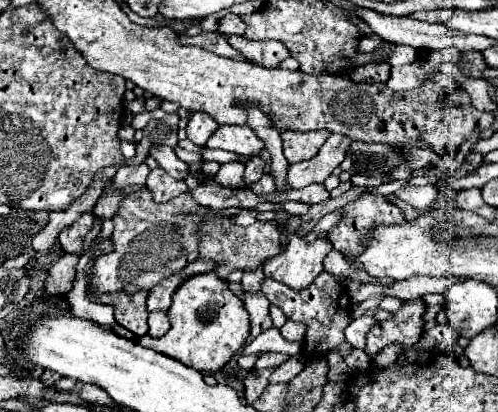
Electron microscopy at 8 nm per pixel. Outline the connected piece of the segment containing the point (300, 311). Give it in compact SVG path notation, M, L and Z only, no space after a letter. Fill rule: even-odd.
M321 273L321 277L317 277L317 281L313 285L309 285L309 289L303 289L301 293L293 291L293 289L285 289L285 285L277 283L277 281L263 281L261 283L261 293L269 299L271 305L279 307L287 319L297 321L297 323L305 323L307 335L305 335L305 351L311 355L323 355L331 349L339 349L341 355L347 355L351 351L351 345L345 341L345 327L349 325L349 297L347 297L347 287L333 275L329 273Z

